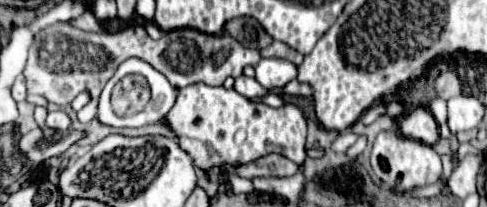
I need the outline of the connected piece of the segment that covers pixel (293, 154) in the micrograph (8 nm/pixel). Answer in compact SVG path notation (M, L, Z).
M199 83L179 89L175 105L163 119L165 127L175 133L179 147L191 157L193 165L205 173L209 173L213 167L219 167L227 187L231 187L231 183L223 165L247 165L271 153L283 155L301 165L307 157L307 119L295 105L286 103L279 109L273 109L261 101L253 103L235 89L225 89L223 85L211 87Z

